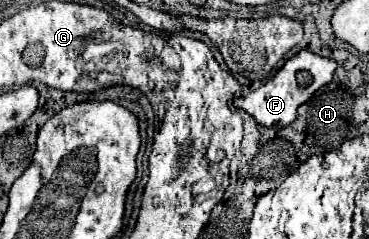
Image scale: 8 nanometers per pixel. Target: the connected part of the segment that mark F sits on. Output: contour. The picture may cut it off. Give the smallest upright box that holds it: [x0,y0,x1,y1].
[234,49,336,129]

